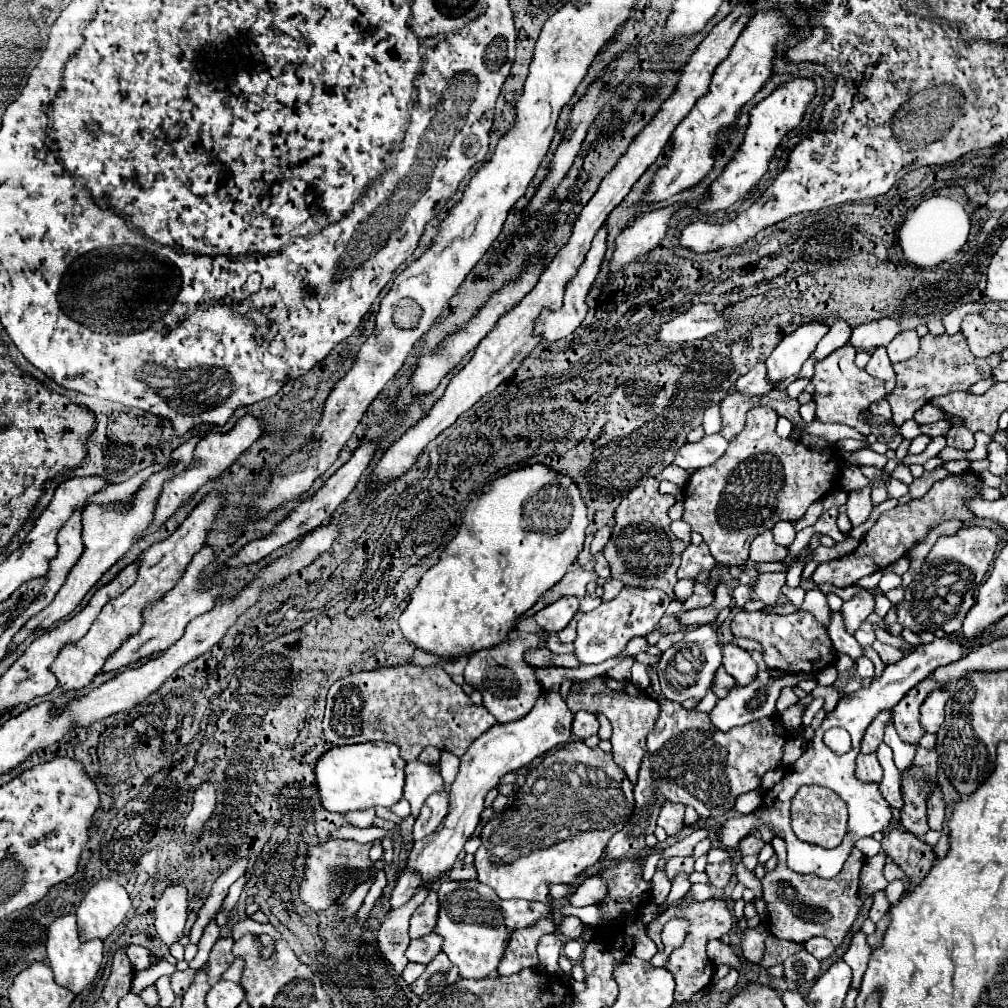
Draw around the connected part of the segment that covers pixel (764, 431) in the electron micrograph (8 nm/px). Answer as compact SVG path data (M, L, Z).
M770 406L748 410L744 430L712 466L696 470L684 488L684 516L722 566L740 566L748 560L748 544L778 520L796 522L808 506L834 488L840 476L838 452L810 450L798 440L776 434L778 414Z

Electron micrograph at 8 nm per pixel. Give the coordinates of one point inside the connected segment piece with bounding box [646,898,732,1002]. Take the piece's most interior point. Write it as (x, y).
(692, 971)

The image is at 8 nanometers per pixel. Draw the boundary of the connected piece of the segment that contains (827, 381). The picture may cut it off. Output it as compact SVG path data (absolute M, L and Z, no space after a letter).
M846 344L816 364L816 374L812 378L812 384L816 386L816 394L814 394L816 418L820 422L838 422L852 426L868 436L870 424L864 420L862 412L866 412L872 402L882 400L886 396L886 390L884 390L884 382L878 382L866 370L854 364L854 356L856 350L850 344Z

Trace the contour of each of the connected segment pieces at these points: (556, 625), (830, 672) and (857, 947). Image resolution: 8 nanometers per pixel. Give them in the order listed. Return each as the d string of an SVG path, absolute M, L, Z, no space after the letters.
M564 596L558 602L542 608L534 620L538 622L538 626L544 632L560 632L570 620L572 616L578 612L578 598L574 596Z
M828 666L828 668L824 668L822 672L818 672L818 674L816 674L816 678L818 678L818 682L820 682L820 684L830 686L830 684L834 684L834 682L836 682L836 678L838 678L838 670L836 670L836 666Z
M858 932L858 934L852 938L850 948L848 948L846 954L842 956L842 960L852 968L852 984L850 984L850 988L854 988L854 990L860 988L862 974L866 972L870 952L872 952L872 948L866 944L866 936L864 936L862 932Z

